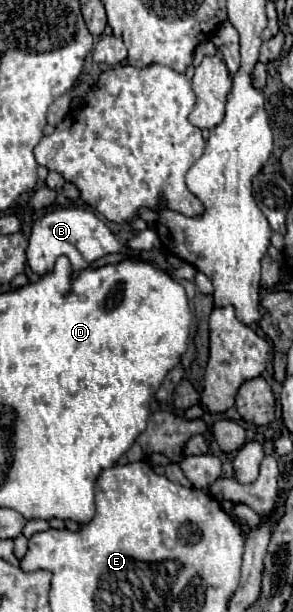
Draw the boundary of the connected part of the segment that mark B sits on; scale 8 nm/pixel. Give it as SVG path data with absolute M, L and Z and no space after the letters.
M55 209L45 213L41 219L33 223L27 247L27 263L33 273L45 275L53 269L55 259L59 255L67 255L71 259L73 271L81 271L89 267L95 259L105 257L109 253L123 253L123 245L115 239L109 227L87 209Z

